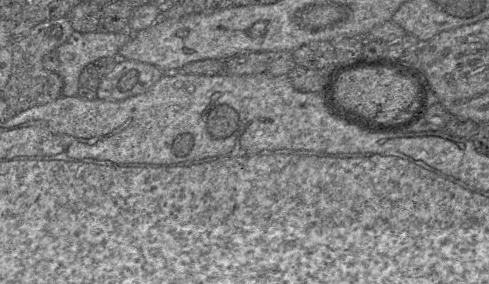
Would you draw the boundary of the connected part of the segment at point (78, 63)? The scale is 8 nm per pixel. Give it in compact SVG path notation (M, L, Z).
M74 31L69 39L55 50L59 59L56 73L63 81L62 96L76 96L83 69L101 58L118 58L119 50L129 42L131 36L128 31Z

